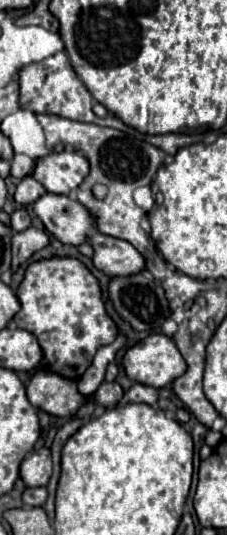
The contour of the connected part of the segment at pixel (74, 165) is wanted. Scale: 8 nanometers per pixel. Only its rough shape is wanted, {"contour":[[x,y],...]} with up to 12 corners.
{"contour":[[81,152],[39,158],[33,178],[47,192],[69,194],[89,174]]}

